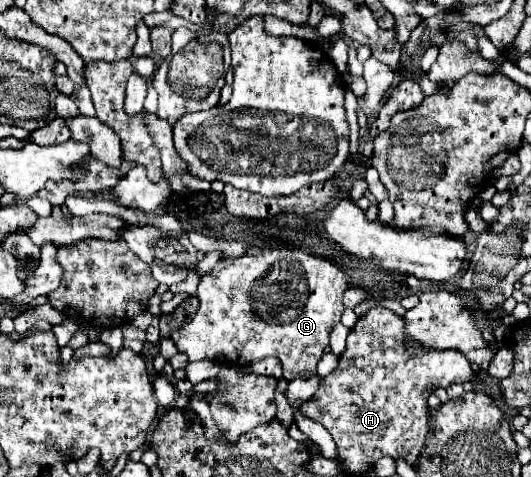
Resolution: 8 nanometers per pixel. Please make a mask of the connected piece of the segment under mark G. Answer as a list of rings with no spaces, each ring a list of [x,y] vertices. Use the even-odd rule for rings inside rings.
[[[252,249],[248,251],[244,257],[238,257],[238,259],[224,259],[220,261],[214,271],[206,277],[202,277],[200,285],[198,285],[198,299],[200,299],[200,307],[196,311],[196,315],[192,317],[192,321],[188,325],[184,325],[180,331],[172,333],[172,339],[176,343],[176,347],[180,349],[180,353],[184,353],[188,357],[188,363],[192,361],[204,361],[204,359],[210,359],[210,361],[218,361],[218,363],[230,363],[230,365],[250,365],[254,361],[260,361],[260,359],[266,359],[266,357],[278,357],[282,367],[284,367],[284,377],[286,381],[292,381],[294,377],[314,377],[316,375],[316,365],[320,361],[320,357],[324,355],[324,349],[328,345],[328,337],[330,337],[330,331],[332,327],[340,321],[340,315],[344,311],[344,305],[342,305],[342,295],[344,291],[348,289],[348,283],[346,283],[346,275],[340,271],[340,267],[320,255],[312,255],[312,253],[306,253],[302,249]]]

